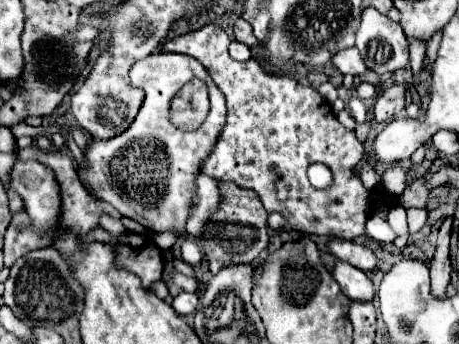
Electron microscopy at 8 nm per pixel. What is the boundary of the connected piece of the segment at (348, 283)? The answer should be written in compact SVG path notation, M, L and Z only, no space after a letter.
M336 261L336 267L334 267L332 275L338 281L342 293L350 301L362 301L364 303L364 301L374 299L374 285L372 285L372 281L368 279L368 275L364 271L358 271L350 263Z

